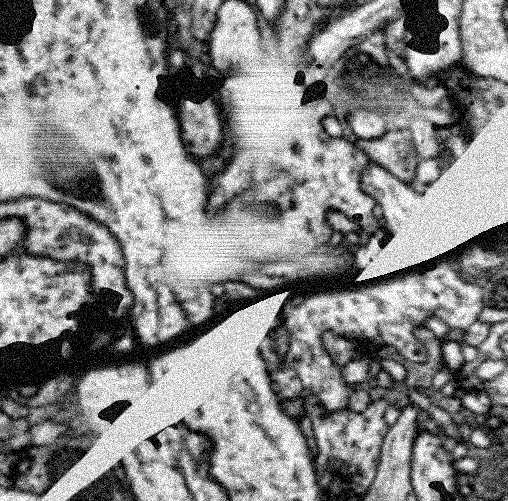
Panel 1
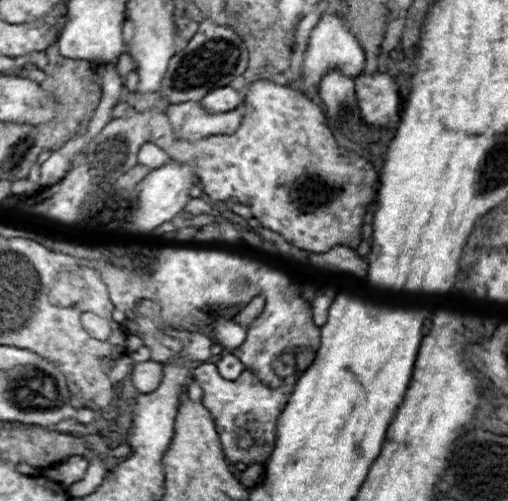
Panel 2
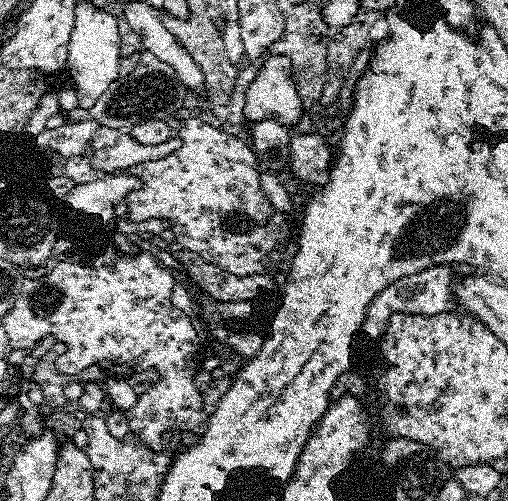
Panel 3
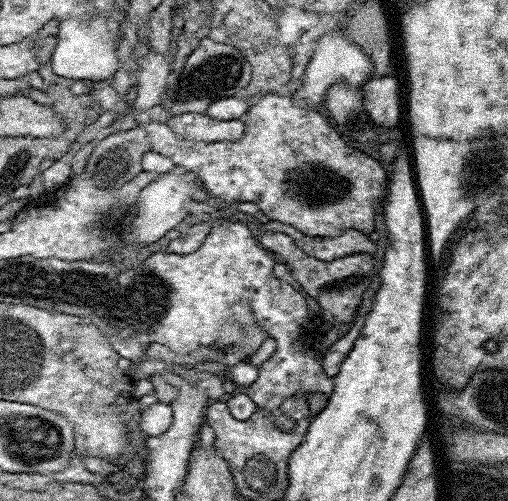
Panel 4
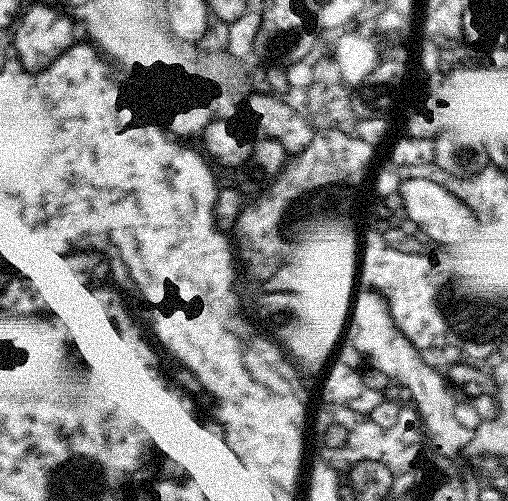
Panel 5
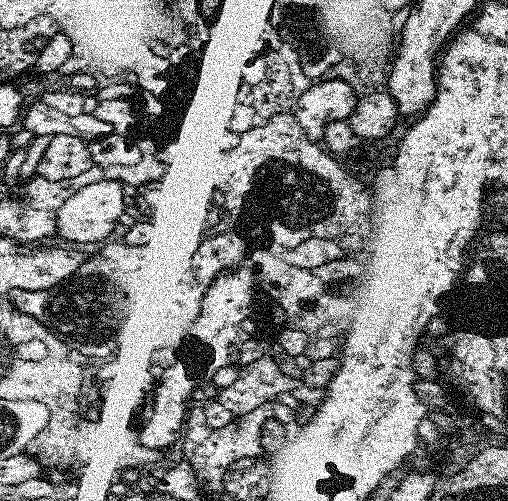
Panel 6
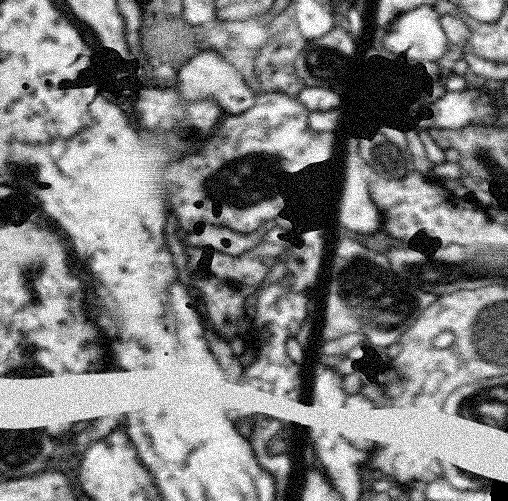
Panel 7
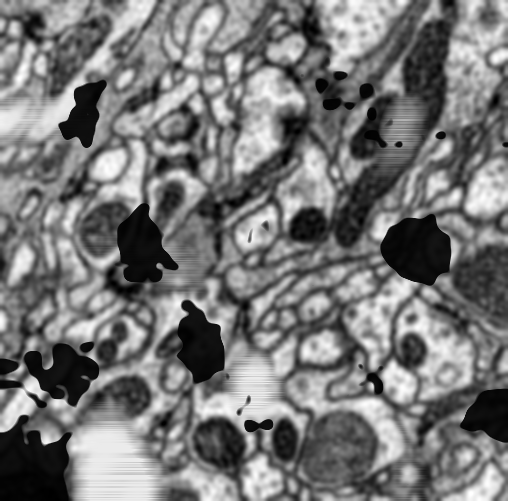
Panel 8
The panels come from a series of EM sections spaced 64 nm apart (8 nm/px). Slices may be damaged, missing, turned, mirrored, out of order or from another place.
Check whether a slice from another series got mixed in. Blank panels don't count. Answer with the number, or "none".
8

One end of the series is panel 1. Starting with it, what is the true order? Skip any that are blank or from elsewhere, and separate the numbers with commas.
1, 3, 2, 4, 7, 5, 6

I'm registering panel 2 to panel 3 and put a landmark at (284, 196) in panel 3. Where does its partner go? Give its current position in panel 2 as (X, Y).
(359, 149)

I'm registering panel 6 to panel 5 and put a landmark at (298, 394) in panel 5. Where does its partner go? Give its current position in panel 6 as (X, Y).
(346, 370)

